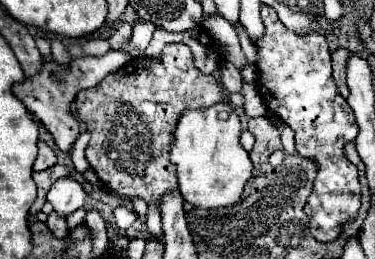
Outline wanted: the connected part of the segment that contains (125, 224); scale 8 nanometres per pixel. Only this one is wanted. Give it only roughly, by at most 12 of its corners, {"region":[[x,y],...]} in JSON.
{"region":[[116,208],[118,228],[130,228],[138,214],[128,208]]}

